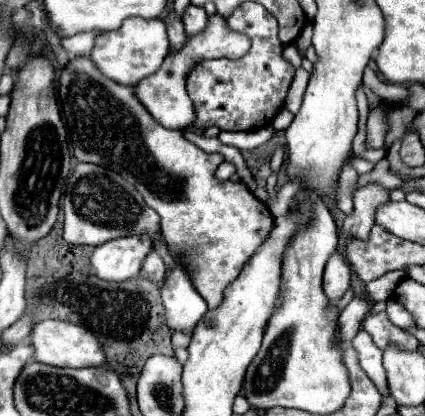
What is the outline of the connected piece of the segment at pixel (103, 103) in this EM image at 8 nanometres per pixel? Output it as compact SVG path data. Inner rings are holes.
M72 58L62 70L58 94L64 102L62 112L70 128L74 158L78 162L104 164L104 168L120 172L120 176L136 186L146 204L160 214L162 236L168 248L176 248L176 252L184 250L184 260L188 260L188 268L192 268L196 290L202 294L208 308L212 310L220 306L224 288L236 280L242 264L252 256L252 252L256 252L258 244L262 244L264 236L268 236L272 230L274 218L266 204L260 202L242 182L218 182L214 178L214 170L220 162L224 162L222 154L208 154L196 144L188 142L180 130L168 130L162 124L156 124L156 120L152 120L152 116L140 108L140 102L132 96L132 88L124 88L114 80L104 78L92 60Z

